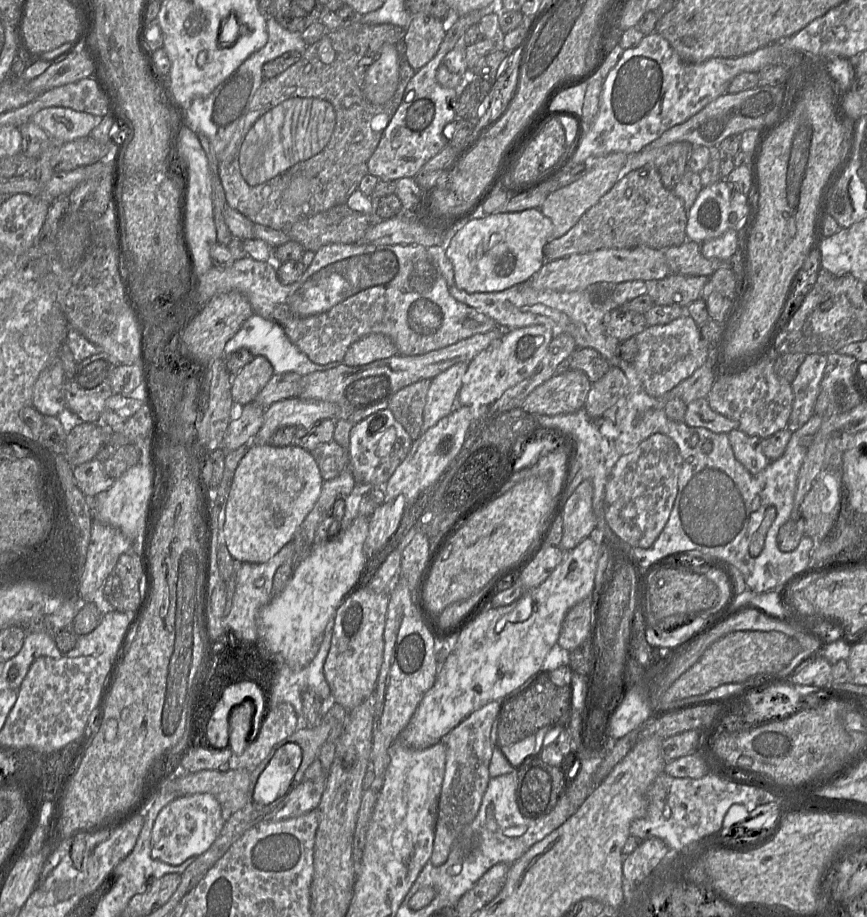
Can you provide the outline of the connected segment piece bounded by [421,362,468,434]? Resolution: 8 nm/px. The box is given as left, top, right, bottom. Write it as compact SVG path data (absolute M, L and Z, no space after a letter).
M457 363L431 380L423 412L421 434L455 409L467 368L467 363Z

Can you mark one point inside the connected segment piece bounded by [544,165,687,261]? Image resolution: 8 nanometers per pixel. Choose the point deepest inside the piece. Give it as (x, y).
(638, 210)

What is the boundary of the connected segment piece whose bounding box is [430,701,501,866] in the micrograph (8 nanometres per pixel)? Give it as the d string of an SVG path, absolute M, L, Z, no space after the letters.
M500 701L487 703L462 720L441 740L446 745L446 762L438 801L434 846L430 859L435 866L445 863L455 837L477 816L483 795L491 779L489 764L494 751L491 733L500 709Z

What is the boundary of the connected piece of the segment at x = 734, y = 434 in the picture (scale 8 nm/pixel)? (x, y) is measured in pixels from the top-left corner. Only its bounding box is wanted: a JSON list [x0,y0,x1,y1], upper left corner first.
[727,429,771,475]

